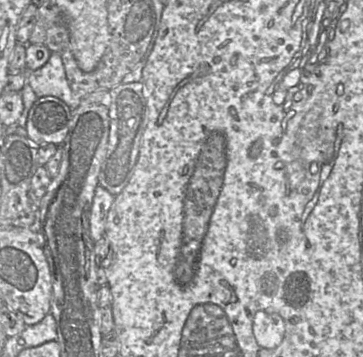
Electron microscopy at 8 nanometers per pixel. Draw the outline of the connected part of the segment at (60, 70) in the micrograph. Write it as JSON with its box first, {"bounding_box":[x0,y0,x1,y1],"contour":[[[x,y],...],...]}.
{"bounding_box":[17,52,81,128],"contour":[[[51,52],[49,60],[43,67],[29,71],[21,94],[24,108],[17,121],[17,125],[21,128],[26,128],[29,111],[38,98],[57,97],[65,102],[71,111],[76,109],[81,101],[81,98],[72,92],[61,56],[56,52]]]}

